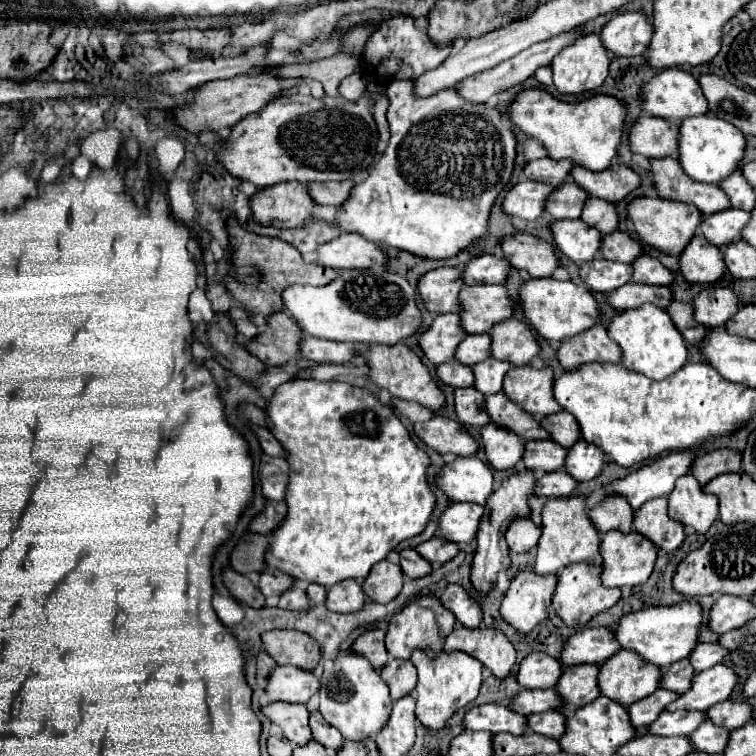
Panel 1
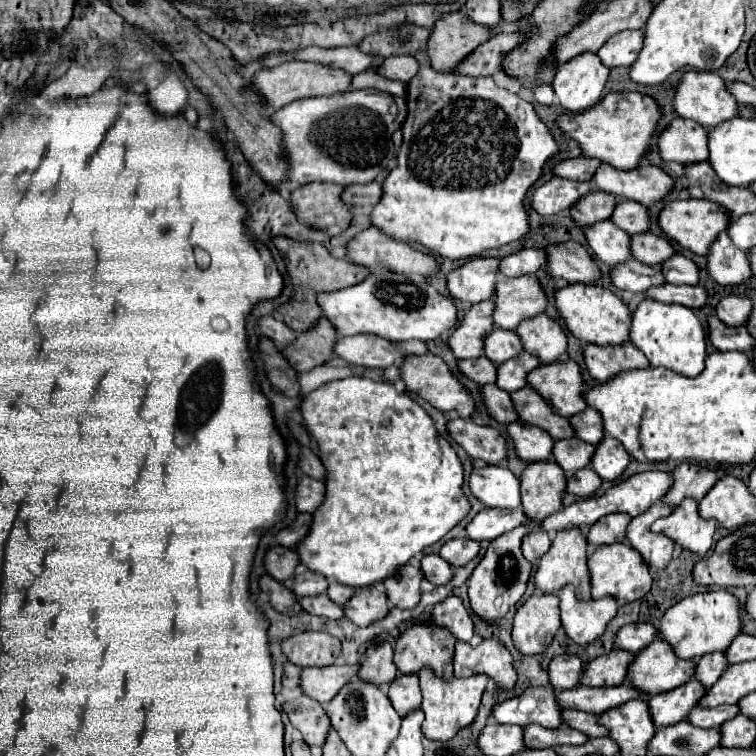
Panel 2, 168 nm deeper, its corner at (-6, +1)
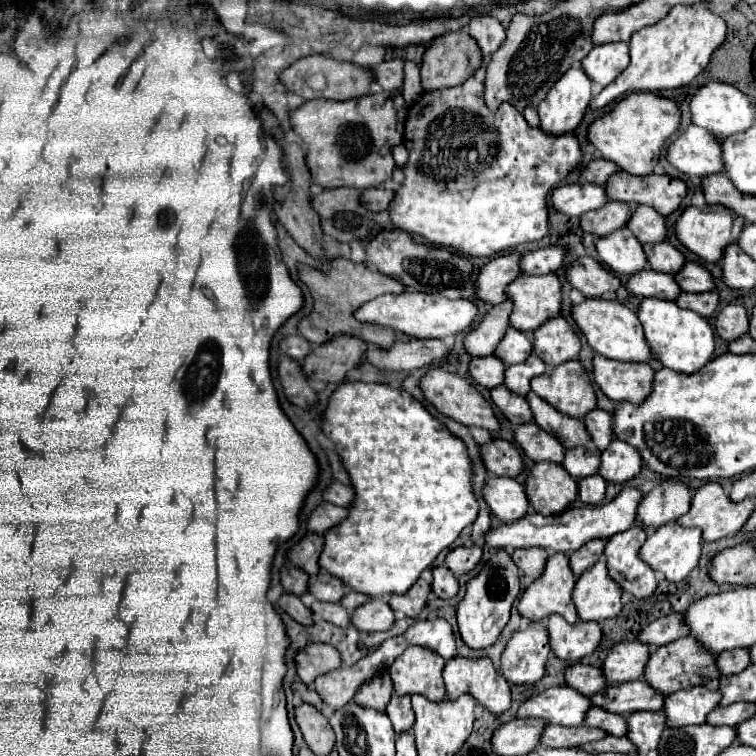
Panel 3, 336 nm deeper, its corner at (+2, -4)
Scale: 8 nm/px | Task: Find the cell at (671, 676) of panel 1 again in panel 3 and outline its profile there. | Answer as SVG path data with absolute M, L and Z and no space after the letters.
M732 649L718 655L718 669L722 669L722 675L734 675L744 671L750 665L750 649Z

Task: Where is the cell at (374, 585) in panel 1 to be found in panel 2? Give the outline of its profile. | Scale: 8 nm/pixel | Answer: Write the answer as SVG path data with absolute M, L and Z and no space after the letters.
M406 564L400 568L398 576L384 582L388 600L398 608L414 608L420 600L420 580L422 572L416 564Z

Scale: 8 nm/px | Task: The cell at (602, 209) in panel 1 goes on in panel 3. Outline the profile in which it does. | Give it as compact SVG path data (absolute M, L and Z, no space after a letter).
M638 205L634 211L634 217L630 219L630 231L636 233L636 237L642 243L662 243L668 239L668 229L666 229L666 217L656 213L656 209Z

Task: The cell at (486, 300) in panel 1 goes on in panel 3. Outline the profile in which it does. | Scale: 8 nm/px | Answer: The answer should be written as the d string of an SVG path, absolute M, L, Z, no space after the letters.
M556 273L548 275L520 275L506 289L508 299L514 301L510 323L514 329L532 333L544 321L558 317L562 311L562 283Z

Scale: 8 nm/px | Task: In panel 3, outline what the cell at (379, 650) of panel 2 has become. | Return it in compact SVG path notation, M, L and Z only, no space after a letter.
M380 673L380 675L374 677L374 681L370 681L370 685L362 685L362 689L358 689L354 701L356 701L356 705L370 707L370 709L376 709L376 711L384 711L390 697L392 697L390 675Z

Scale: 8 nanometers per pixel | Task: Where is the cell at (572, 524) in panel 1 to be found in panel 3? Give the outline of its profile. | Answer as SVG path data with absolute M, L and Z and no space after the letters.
M560 553L552 559L548 557L544 575L524 591L518 613L528 621L544 621L548 615L558 613L568 623L576 623L578 613L572 603L574 581L566 555Z

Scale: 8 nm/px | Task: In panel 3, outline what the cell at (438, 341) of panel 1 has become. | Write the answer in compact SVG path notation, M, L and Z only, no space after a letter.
M512 301L494 305L490 309L490 313L484 317L484 321L466 335L464 345L472 357L488 357L494 353L494 349L502 341L506 329L510 327L508 305L510 305L510 313L512 313Z

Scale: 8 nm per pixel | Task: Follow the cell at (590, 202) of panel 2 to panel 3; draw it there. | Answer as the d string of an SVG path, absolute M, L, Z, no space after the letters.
M608 201L606 209L584 213L580 217L580 225L584 231L602 237L602 235L610 235L610 233L626 227L632 213L634 213L634 207L630 207L628 203Z

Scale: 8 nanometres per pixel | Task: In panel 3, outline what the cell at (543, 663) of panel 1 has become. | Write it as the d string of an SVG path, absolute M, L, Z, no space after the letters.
M576 663L566 671L566 685L578 689L580 693L586 693L588 697L610 687L602 669L596 669L592 665L582 665L582 663Z

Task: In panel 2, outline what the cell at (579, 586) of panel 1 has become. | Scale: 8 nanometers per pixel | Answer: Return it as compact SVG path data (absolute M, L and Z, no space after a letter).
M566 584L558 596L562 628L576 644L596 640L618 610L618 600L614 596L604 596L600 600L578 600L572 584Z

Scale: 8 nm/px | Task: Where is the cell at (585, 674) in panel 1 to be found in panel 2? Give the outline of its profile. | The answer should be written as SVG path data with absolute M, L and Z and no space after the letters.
M612 650L604 656L590 660L588 664L584 664L580 686L592 686L592 688L620 686L626 680L626 668L632 658L634 656L630 652Z

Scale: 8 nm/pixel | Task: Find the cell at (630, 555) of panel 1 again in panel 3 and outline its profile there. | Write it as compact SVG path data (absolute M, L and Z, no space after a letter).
M598 561L594 569L582 573L572 591L578 617L582 621L604 621L616 617L622 611L622 589L610 581L604 561Z

